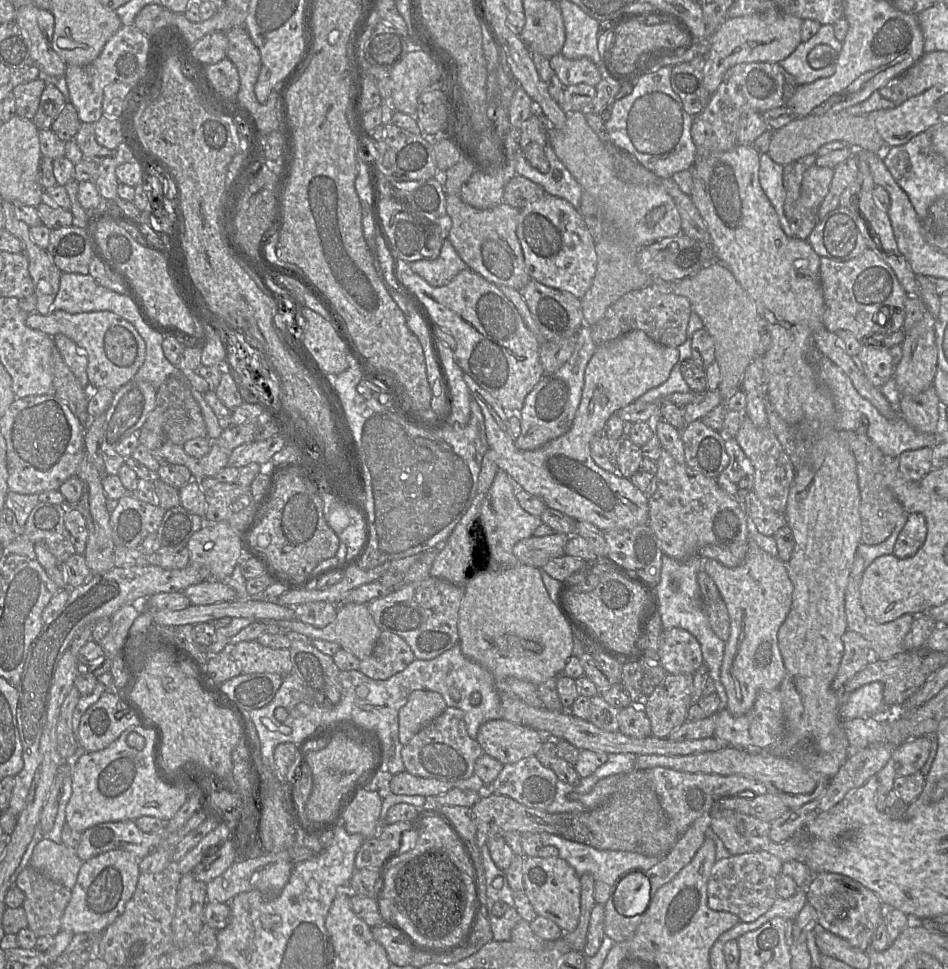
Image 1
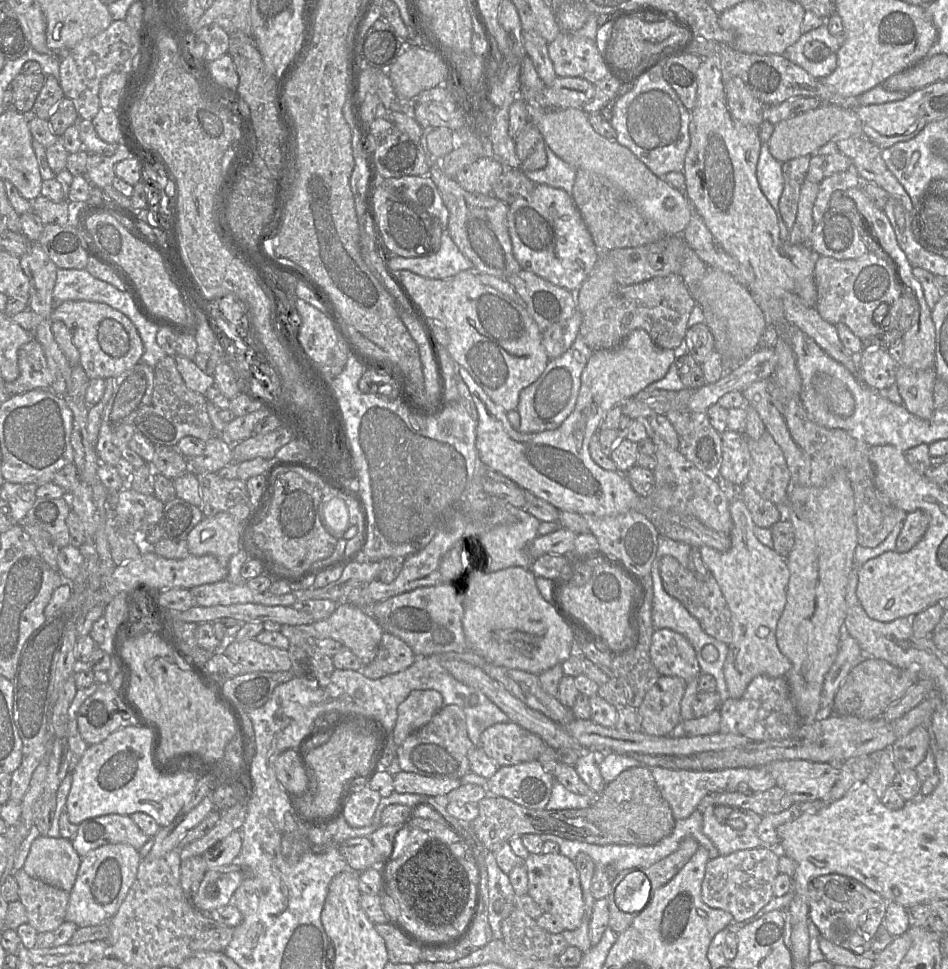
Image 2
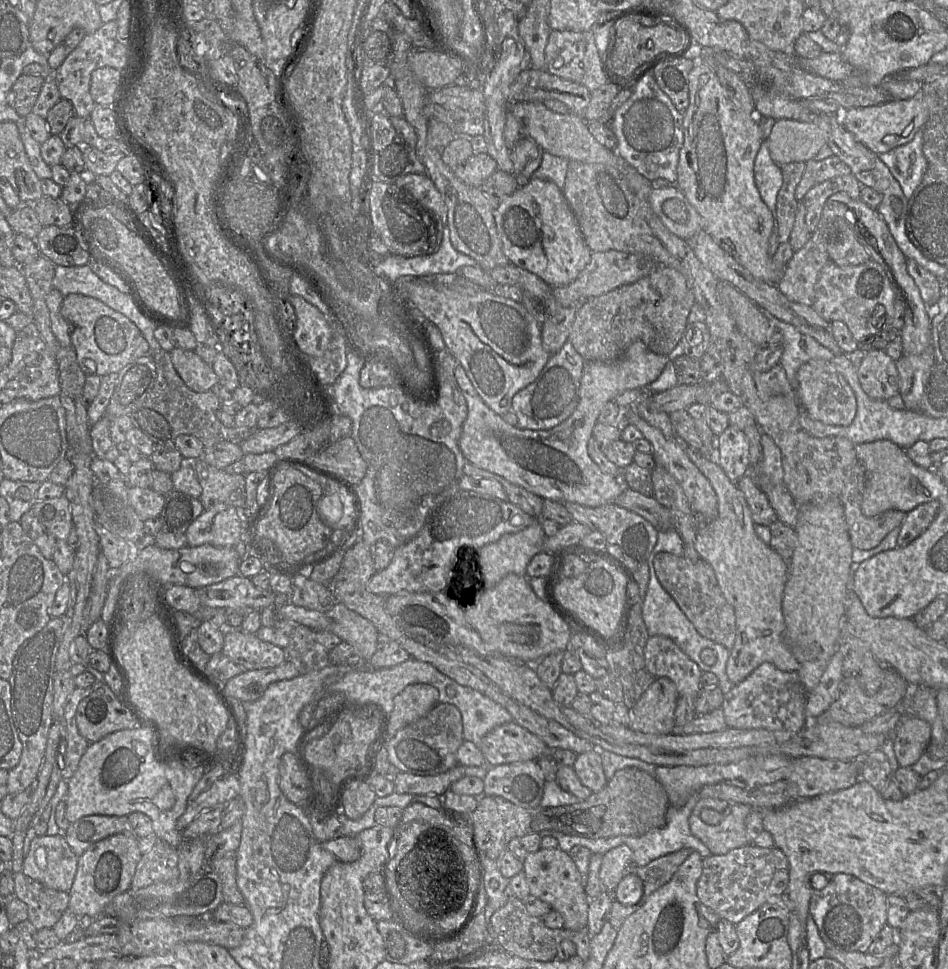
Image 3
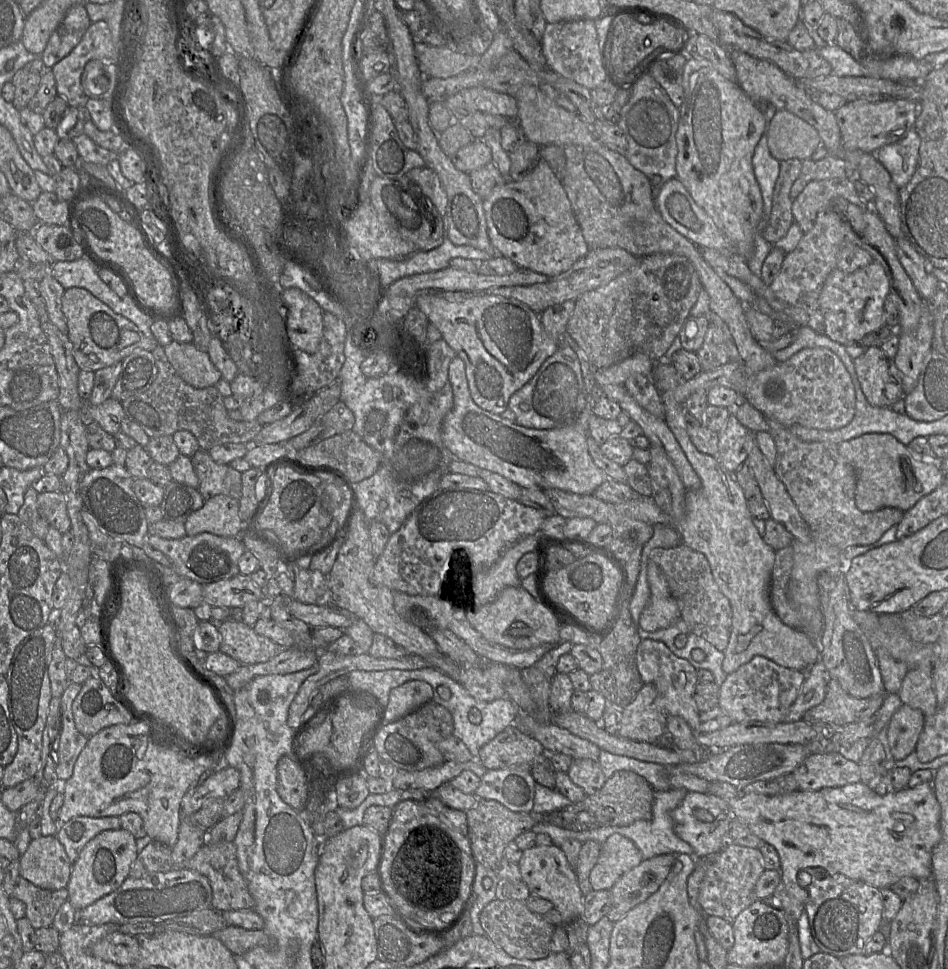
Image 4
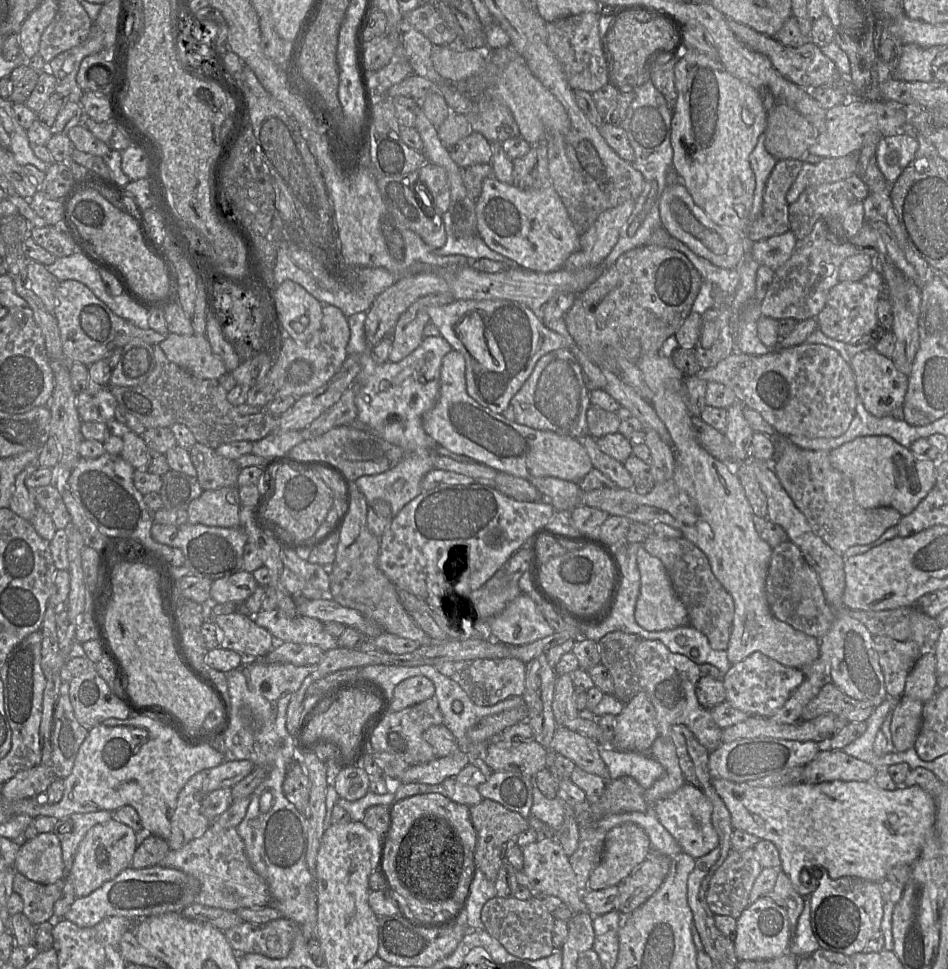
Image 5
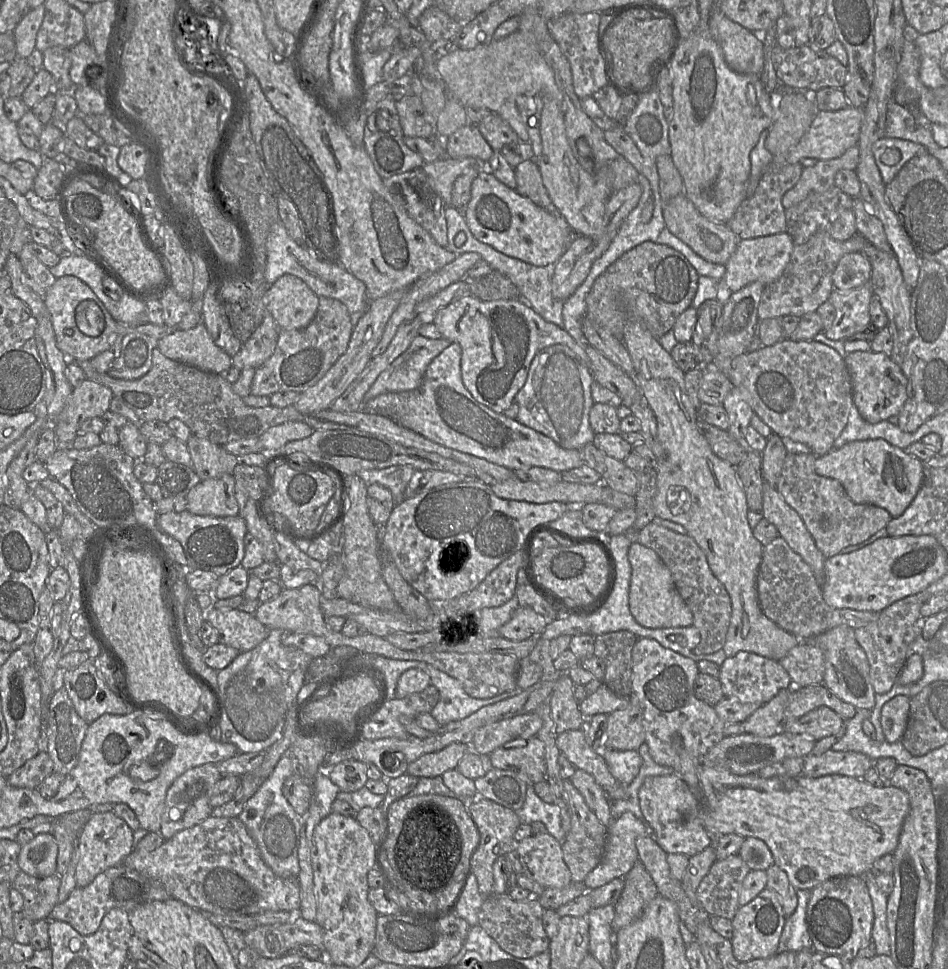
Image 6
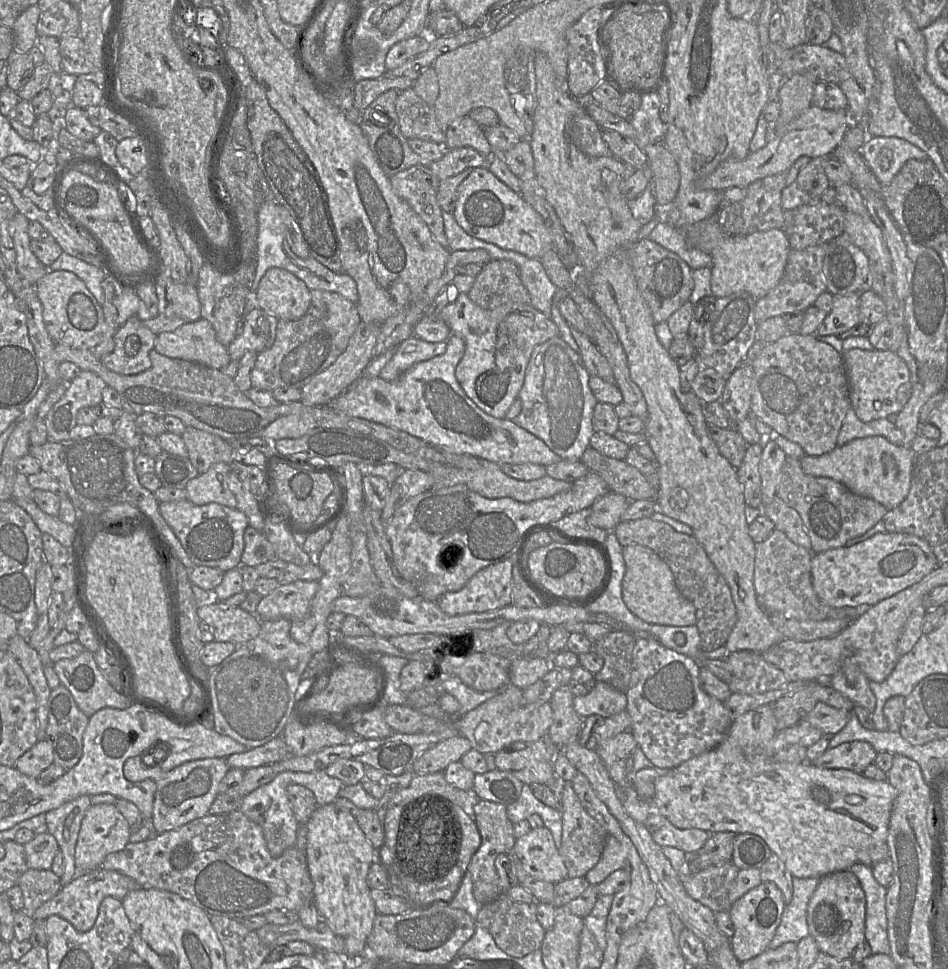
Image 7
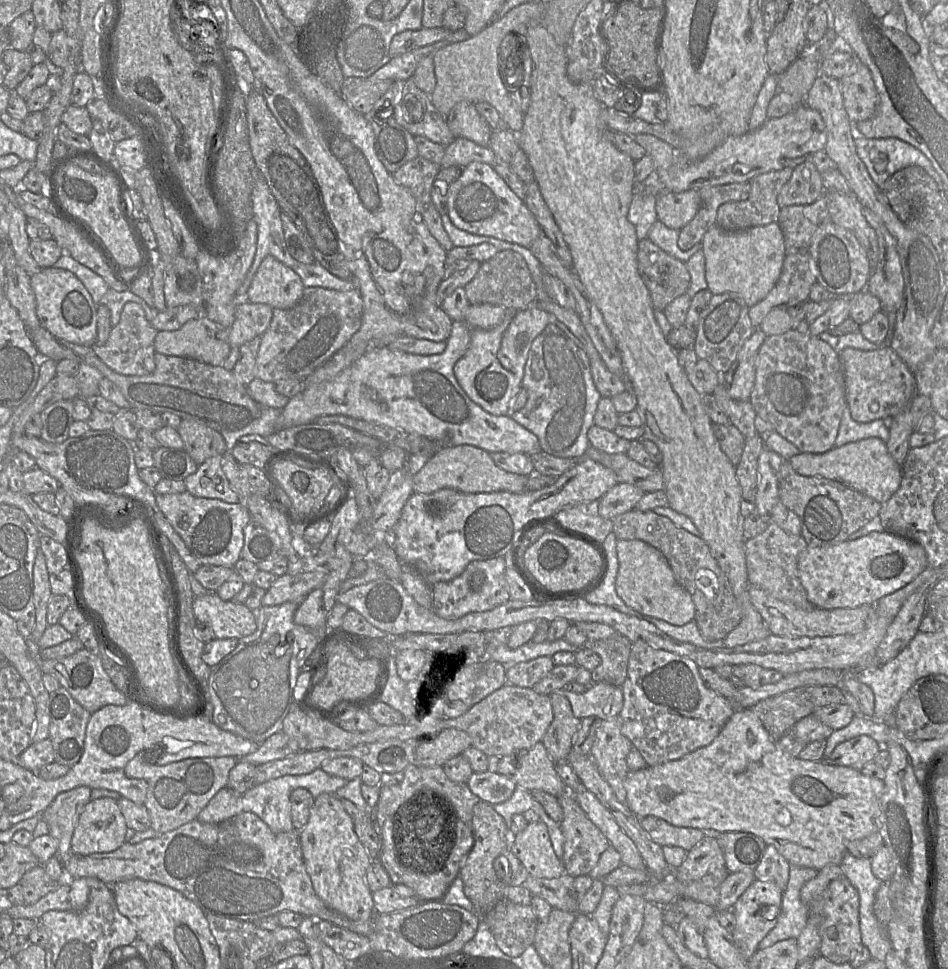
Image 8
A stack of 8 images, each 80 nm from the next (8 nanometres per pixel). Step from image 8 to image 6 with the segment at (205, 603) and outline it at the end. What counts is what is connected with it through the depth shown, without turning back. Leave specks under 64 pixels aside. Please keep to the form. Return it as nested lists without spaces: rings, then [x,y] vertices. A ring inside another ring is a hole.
[[[209,609],[205,613],[205,621],[217,630],[219,643],[233,647],[239,652],[256,648],[269,633],[269,629],[254,615],[239,609]]]

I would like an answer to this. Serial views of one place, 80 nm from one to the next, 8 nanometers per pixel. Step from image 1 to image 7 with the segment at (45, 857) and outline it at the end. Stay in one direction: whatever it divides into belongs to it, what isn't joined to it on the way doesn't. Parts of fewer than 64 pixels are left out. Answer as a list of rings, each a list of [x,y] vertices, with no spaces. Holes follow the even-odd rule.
[[[49,832],[36,834],[23,846],[27,866],[35,870],[50,870],[53,859],[59,851],[56,839]]]

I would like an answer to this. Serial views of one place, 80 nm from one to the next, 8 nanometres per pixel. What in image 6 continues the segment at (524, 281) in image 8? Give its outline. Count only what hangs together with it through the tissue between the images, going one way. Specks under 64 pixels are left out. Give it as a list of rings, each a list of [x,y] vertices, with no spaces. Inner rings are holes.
[[[492,270],[489,274],[470,280],[470,293],[482,301],[519,299],[516,285],[503,273]]]

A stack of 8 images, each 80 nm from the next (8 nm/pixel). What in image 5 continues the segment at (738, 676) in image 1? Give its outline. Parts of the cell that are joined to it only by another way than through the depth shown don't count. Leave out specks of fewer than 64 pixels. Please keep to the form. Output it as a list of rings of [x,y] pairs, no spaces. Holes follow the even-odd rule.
[[[662,353],[645,356],[637,361],[637,367],[652,392],[650,403],[672,438],[673,475],[667,481],[656,483],[645,495],[621,488],[581,490],[579,505],[598,508],[611,516],[623,516],[631,522],[661,522],[680,530],[684,538],[704,553],[714,577],[733,601],[732,628],[725,650],[730,664],[759,652],[784,666],[802,670],[820,657],[819,639],[776,621],[767,610],[764,585],[773,548],[761,540],[754,528],[754,514],[735,474],[735,466],[717,460],[697,442],[691,429],[692,415],[686,405],[686,377],[671,358]]]

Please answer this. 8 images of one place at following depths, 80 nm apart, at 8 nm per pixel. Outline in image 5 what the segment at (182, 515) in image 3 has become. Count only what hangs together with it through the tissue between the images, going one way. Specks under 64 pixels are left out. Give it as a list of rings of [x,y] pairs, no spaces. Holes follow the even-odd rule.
[[[170,469],[161,478],[160,495],[164,508],[187,509],[203,492],[197,477]]]

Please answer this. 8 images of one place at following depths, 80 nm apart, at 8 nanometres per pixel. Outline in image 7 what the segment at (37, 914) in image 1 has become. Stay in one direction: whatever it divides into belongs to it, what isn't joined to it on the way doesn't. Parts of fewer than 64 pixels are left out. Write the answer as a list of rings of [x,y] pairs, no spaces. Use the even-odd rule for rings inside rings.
[[[27,869],[17,885],[23,894],[23,911],[31,916],[45,902],[51,900],[62,888],[60,877],[51,870]]]

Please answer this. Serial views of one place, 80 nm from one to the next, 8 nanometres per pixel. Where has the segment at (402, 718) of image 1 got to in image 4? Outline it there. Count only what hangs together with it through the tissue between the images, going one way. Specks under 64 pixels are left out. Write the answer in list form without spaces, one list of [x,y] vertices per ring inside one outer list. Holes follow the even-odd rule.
[[[410,680],[390,692],[385,706],[386,723],[398,720],[433,700],[434,689],[426,681]]]

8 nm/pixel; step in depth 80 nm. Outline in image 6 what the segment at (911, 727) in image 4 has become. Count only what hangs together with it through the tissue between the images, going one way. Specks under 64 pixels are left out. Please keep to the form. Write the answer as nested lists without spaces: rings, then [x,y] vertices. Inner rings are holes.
[[[897,695],[885,703],[881,711],[881,723],[890,743],[901,741],[907,728],[911,698]]]

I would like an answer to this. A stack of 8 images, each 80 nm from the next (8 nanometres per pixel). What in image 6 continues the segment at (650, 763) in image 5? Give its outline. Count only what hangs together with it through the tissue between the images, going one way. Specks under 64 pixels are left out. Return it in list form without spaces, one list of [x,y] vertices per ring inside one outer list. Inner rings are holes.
[[[602,749],[602,756],[611,774],[620,784],[631,783],[638,775],[642,765],[642,758],[635,750]]]

